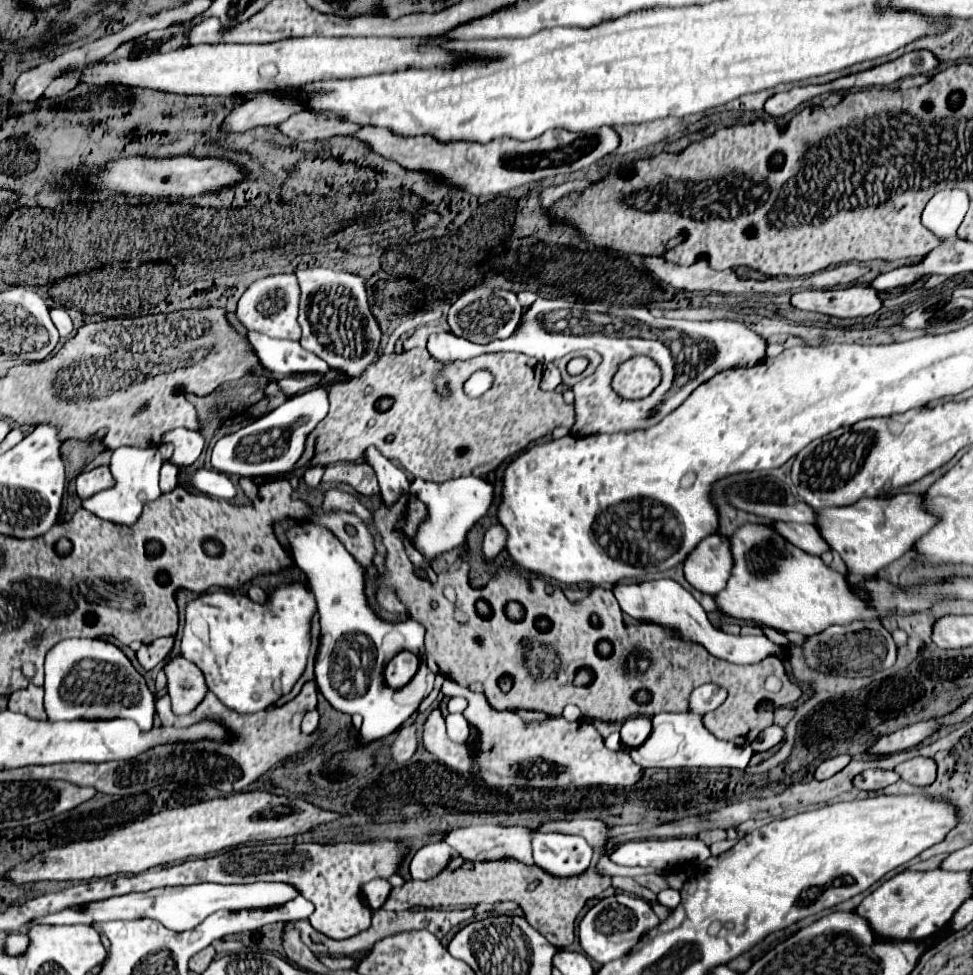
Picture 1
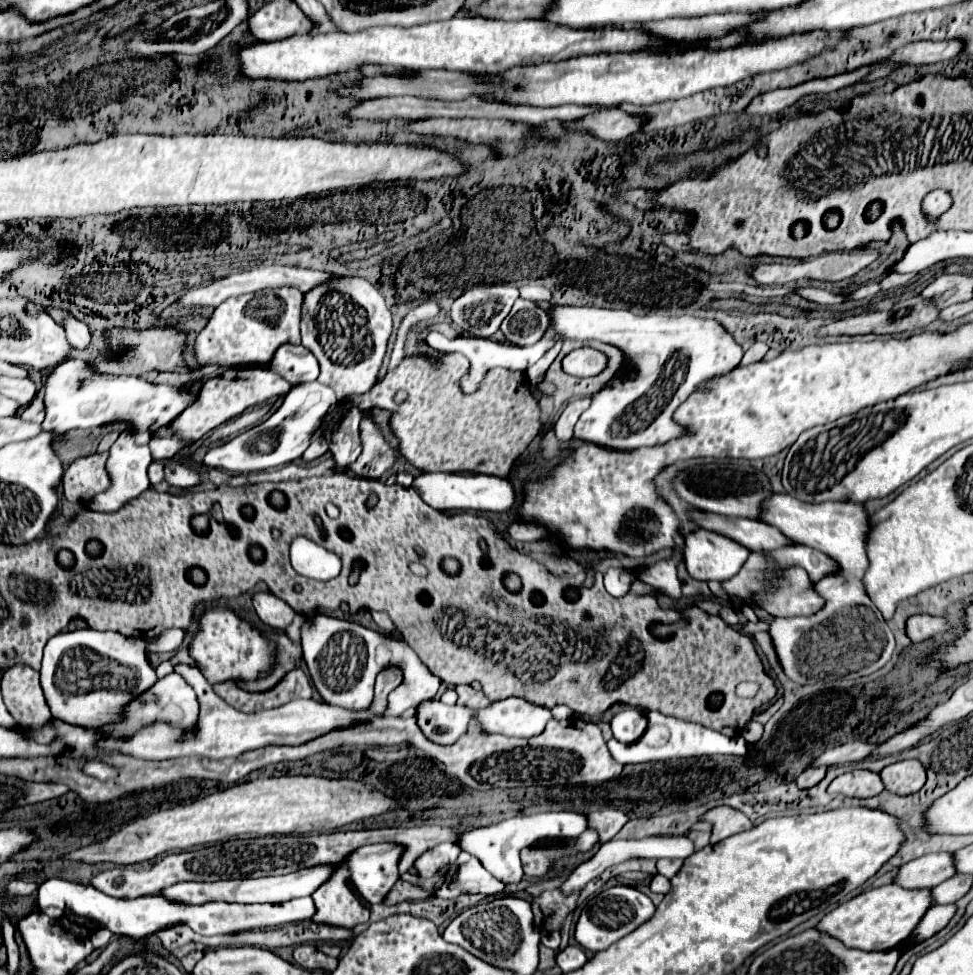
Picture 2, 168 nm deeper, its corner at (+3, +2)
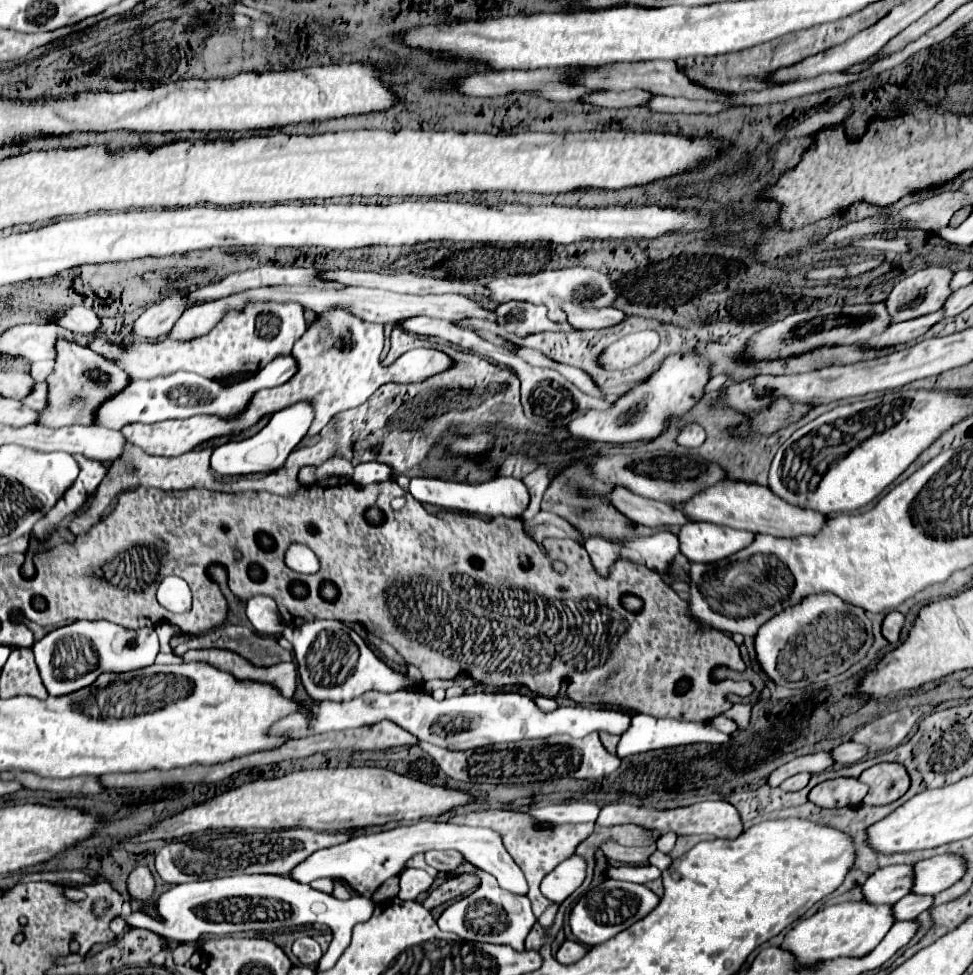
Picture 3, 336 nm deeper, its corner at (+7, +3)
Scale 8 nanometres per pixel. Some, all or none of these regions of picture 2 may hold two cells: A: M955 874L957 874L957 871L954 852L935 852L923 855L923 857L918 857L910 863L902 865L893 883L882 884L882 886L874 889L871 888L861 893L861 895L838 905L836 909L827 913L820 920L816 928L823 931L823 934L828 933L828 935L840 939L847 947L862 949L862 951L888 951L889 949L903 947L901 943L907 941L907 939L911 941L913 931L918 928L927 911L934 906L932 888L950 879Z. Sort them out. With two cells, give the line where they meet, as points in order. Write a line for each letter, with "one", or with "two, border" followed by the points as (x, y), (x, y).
A: two, border (894, 883), (907, 888), (931, 888)

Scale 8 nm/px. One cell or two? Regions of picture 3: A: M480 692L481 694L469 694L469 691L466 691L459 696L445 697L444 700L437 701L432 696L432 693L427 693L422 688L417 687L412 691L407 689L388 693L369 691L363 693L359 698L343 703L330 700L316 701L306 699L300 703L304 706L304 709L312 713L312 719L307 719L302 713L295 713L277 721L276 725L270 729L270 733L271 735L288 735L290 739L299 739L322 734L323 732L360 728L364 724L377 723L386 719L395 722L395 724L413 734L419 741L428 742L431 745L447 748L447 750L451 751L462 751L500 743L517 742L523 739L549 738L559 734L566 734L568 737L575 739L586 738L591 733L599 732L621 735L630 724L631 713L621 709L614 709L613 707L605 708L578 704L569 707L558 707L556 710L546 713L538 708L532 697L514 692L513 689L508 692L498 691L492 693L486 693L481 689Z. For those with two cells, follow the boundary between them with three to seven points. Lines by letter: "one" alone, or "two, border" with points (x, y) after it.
A: one

